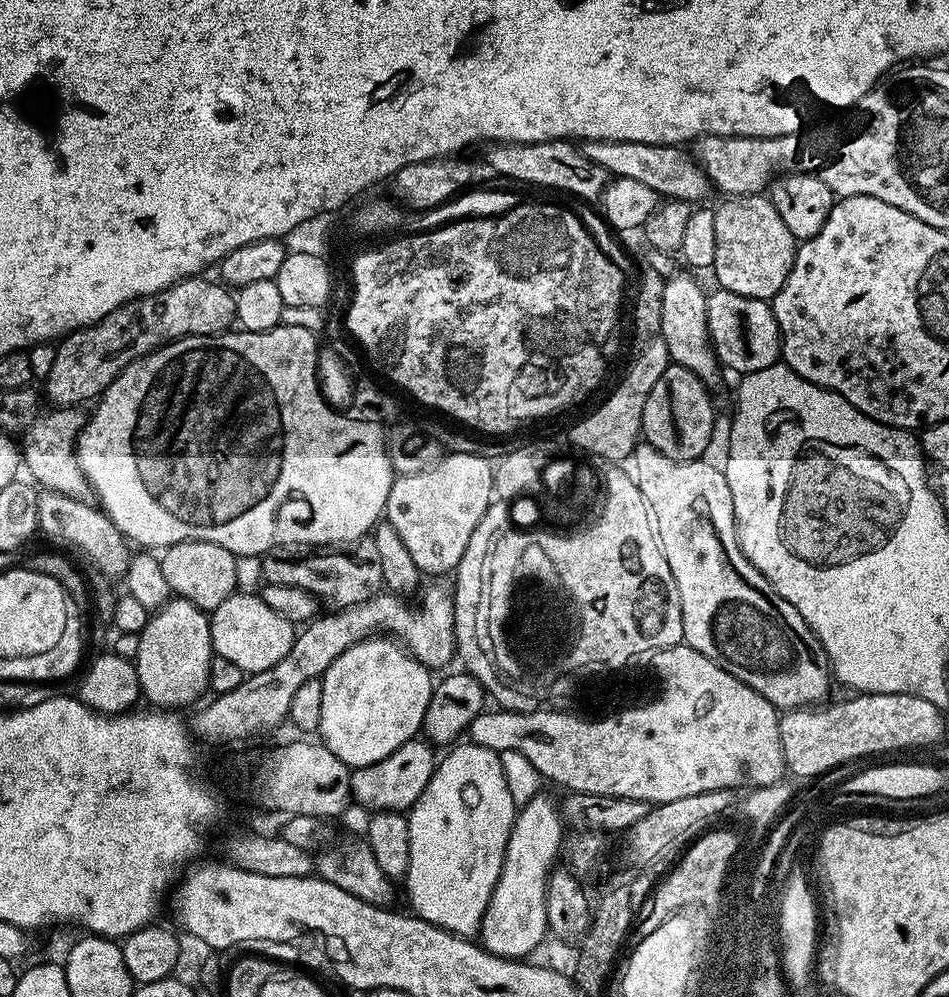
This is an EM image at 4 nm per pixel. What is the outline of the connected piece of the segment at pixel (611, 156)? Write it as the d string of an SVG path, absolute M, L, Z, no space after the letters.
M585 140L582 151L590 162L602 166L608 171L609 177L634 178L634 182L643 182L650 186L661 198L704 202L714 189L704 169L696 163L691 155L684 153L680 146L666 144L647 144L646 142L610 142L609 140Z

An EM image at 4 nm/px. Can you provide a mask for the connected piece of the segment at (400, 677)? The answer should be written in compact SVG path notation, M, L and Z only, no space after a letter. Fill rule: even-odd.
M369 638L350 646L346 654L338 654L338 658L334 658L323 674L319 739L352 770L386 758L423 729L426 706L430 706L434 687L432 676L430 669L419 664L395 639Z

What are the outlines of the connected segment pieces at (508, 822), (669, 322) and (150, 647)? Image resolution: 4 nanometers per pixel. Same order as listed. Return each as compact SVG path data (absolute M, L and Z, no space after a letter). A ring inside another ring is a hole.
M460 742L455 746L449 747L445 756L439 757L434 774L430 778L430 782L426 786L426 790L422 790L422 794L416 799L407 813L408 829L410 830L410 866L406 877L406 885L408 884L408 900L412 903L411 911L420 919L430 922L434 926L444 928L447 932L453 932L455 936L472 938L480 931L480 923L484 917L486 906L490 902L490 898L494 894L494 886L498 882L498 878L502 874L502 862L506 854L506 846L508 839L512 833L512 827L516 821L518 811L518 803L512 797L512 792L508 789L508 776L504 773L504 764L501 753L483 748L471 742Z
M683 274L667 277L662 297L659 335L668 348L668 359L671 363L686 366L686 370L693 372L705 385L714 385L722 368L708 336L708 296L700 289L700 284L694 277Z
M179 598L169 599L168 603L149 615L146 626L138 633L138 654L135 658L136 673L140 683L143 699L149 700L149 705L160 710L184 710L187 704L192 704L208 688L210 662L213 658L212 635L210 634L210 616L189 600Z

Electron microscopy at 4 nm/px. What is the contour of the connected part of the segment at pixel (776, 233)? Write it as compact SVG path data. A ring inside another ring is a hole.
M736 196L722 201L714 210L714 234L717 249L711 266L717 284L723 291L742 294L755 300L771 301L785 285L793 268L798 241L790 233L786 222L778 218L772 200L759 196Z

